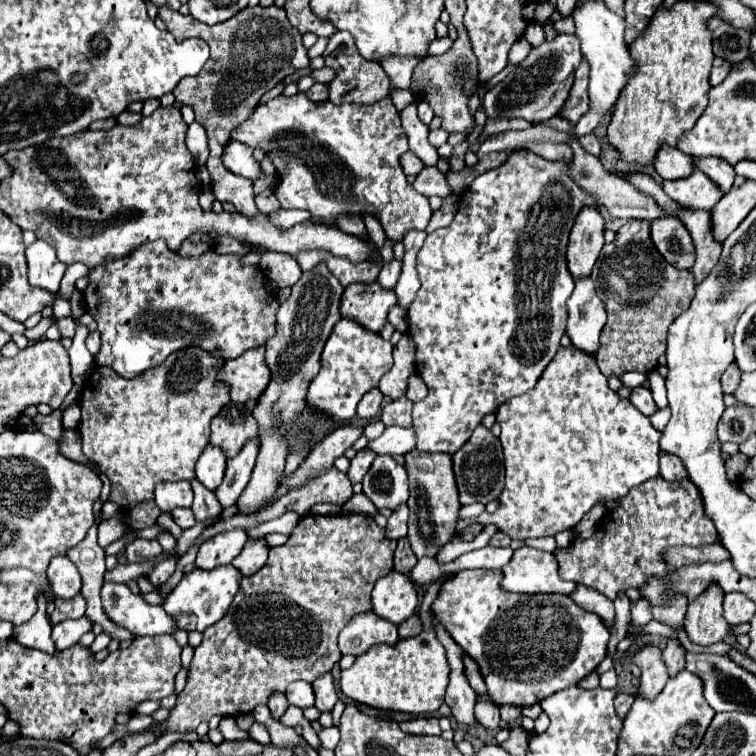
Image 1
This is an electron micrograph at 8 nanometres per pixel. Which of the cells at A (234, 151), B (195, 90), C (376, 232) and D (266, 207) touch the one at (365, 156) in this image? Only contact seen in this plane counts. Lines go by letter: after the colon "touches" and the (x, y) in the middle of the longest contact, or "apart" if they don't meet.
A: touches (242, 142)
B: touches (243, 121)
C: touches (378, 220)
D: touches (277, 199)

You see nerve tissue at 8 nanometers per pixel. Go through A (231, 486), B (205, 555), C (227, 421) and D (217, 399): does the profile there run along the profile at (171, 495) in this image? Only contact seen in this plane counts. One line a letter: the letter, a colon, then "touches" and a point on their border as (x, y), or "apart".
A: apart
B: apart
C: apart
D: touches (167, 481)

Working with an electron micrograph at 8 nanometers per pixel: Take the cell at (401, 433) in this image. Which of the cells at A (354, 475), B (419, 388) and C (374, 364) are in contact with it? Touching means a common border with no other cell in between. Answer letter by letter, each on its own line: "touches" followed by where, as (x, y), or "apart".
A: touches (373, 450)
B: apart
C: apart

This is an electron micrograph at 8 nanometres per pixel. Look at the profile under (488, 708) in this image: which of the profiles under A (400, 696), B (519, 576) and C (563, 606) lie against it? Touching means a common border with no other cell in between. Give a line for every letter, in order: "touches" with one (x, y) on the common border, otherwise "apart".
A: apart
B: apart
C: touches (492, 701)

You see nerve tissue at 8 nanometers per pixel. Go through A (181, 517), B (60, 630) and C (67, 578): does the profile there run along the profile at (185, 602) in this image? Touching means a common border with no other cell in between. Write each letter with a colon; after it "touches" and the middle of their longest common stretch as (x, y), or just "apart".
A: apart
B: apart
C: apart

